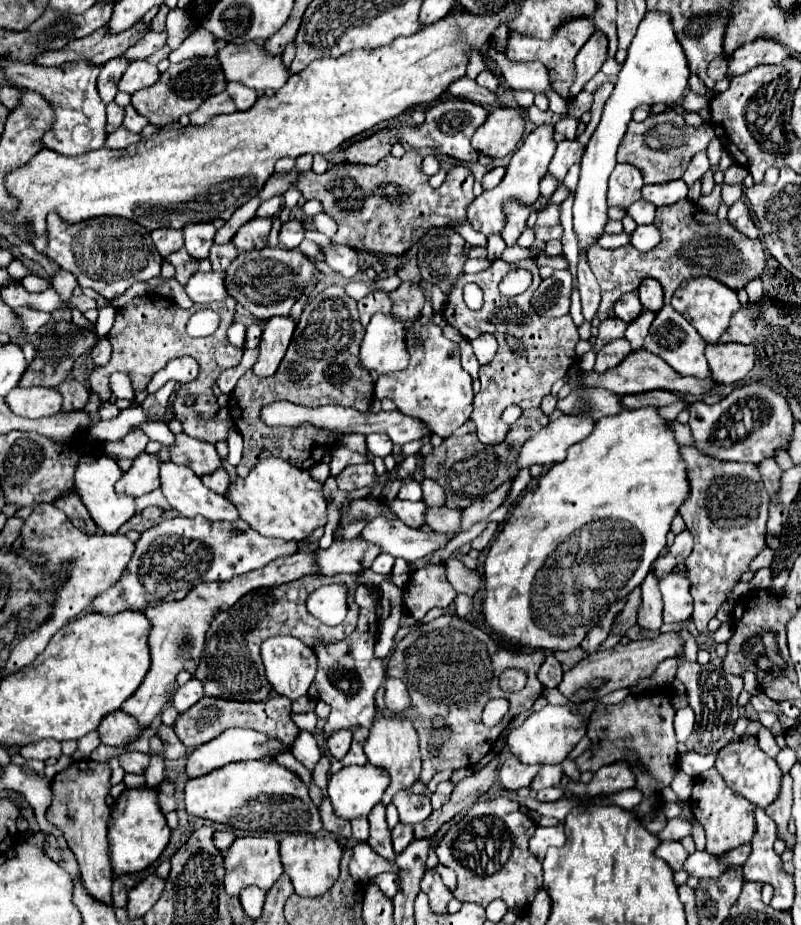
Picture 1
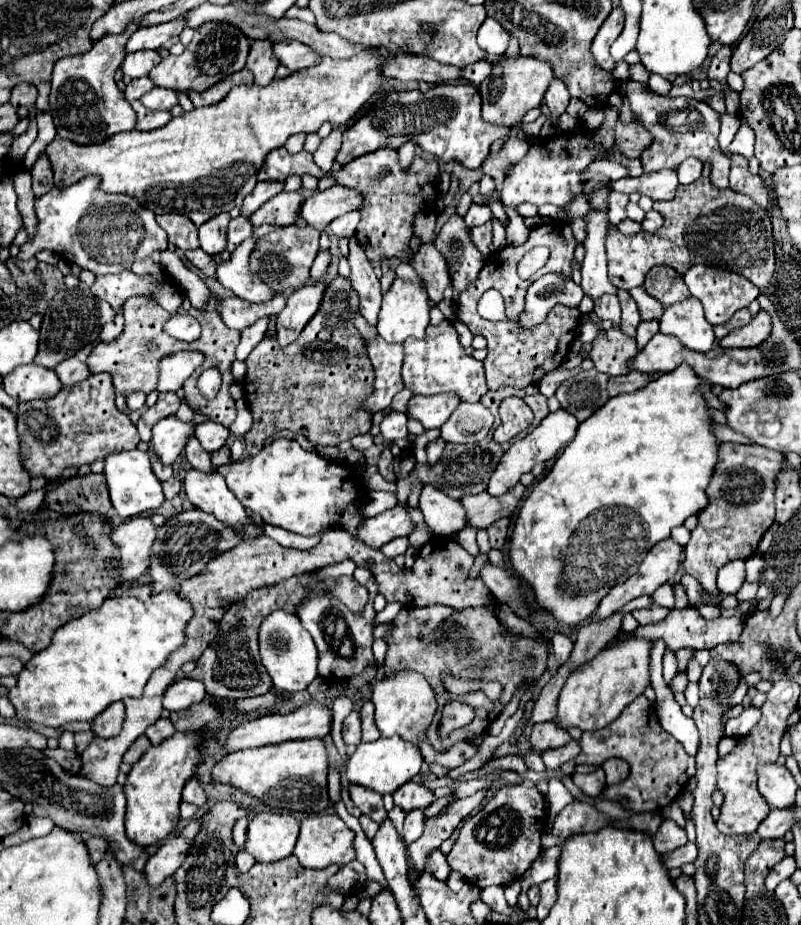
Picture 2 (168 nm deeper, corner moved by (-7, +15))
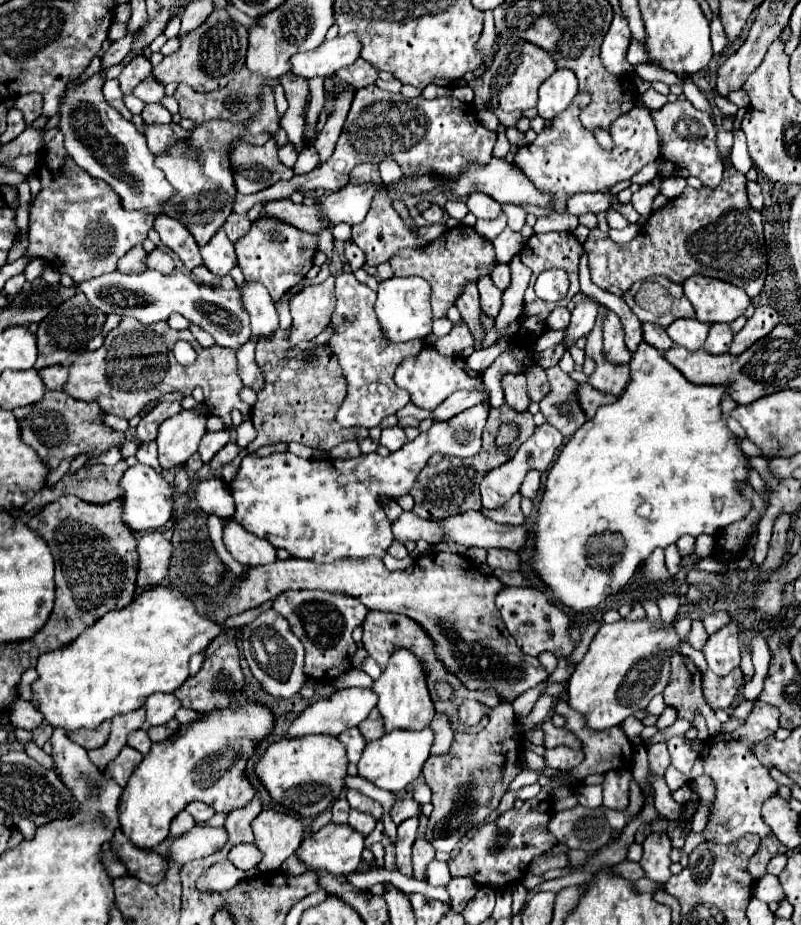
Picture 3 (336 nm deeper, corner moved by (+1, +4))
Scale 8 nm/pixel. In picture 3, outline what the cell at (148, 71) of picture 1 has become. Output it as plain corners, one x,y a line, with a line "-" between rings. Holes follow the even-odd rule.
136,56
136,58
132,58
132,60
124,66
124,70
122,70
120,78
118,78
122,92
124,92
124,94
132,94
132,90
134,90
150,72
152,72
152,64
150,64
150,60
148,60
146,56

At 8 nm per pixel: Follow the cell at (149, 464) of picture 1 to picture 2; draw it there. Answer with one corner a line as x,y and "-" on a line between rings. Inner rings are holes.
174,415
160,419
152,427
150,451
160,459
162,465
172,465
182,453
190,435
194,435
194,423
182,423

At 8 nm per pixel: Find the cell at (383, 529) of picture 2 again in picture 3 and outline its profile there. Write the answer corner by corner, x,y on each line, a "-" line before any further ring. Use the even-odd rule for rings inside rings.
402,512
402,516
392,524
392,532
394,538
402,544
406,540
414,540
414,542
424,540
430,546
434,546
440,544
440,540
444,540
444,530
438,526
438,522
424,520
414,512

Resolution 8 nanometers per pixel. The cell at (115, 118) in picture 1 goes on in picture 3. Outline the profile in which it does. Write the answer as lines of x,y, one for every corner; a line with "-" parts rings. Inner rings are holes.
152,74
140,82
136,88
134,88
134,96
144,100
146,104
152,104
152,102
160,102
162,96
164,96
164,84
160,84

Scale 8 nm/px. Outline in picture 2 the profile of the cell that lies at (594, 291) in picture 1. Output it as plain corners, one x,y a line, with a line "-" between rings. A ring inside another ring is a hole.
604,293
602,297
598,297
594,301
594,313
600,319
610,319
614,321
614,327
620,325
620,305
618,305
618,297
612,293

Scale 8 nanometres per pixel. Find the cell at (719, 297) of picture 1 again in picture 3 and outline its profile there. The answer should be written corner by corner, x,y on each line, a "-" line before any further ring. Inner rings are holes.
692,276
684,284
684,292
696,310
700,322
734,322
750,304
748,294
718,278

